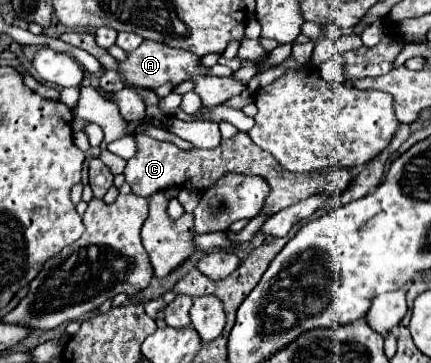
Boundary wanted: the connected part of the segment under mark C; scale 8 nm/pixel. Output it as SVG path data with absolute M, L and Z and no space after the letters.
M239 133L231 139L223 139L219 147L215 149L193 149L193 151L183 151L175 147L173 143L161 143L155 141L147 135L137 135L137 145L139 153L137 157L127 161L127 167L123 171L125 181L131 185L135 195L149 197L157 191L165 191L171 187L185 187L185 189L197 189L197 191L207 191L217 183L227 173L241 173L241 175L259 175L263 177L271 191L265 199L263 211L259 215L273 215L279 213L281 209L295 205L301 199L307 199L309 195L341 195L349 183L353 181L353 175L349 169L323 169L323 171L313 171L313 173L289 173L285 171L269 151L261 151L247 133Z

